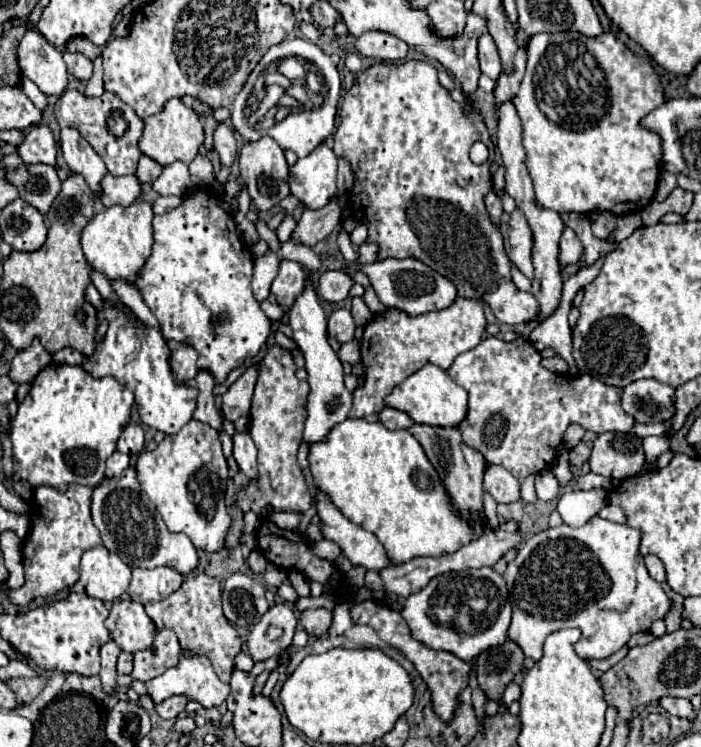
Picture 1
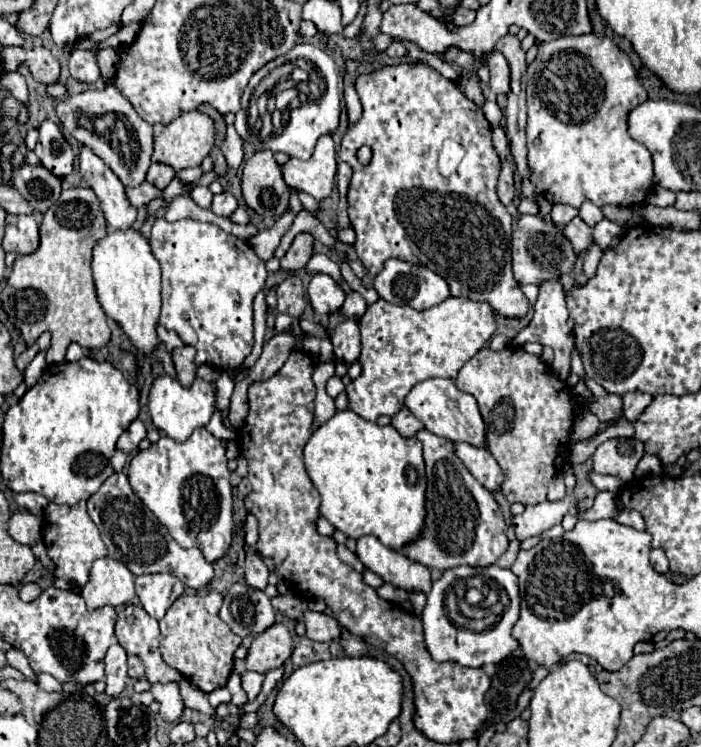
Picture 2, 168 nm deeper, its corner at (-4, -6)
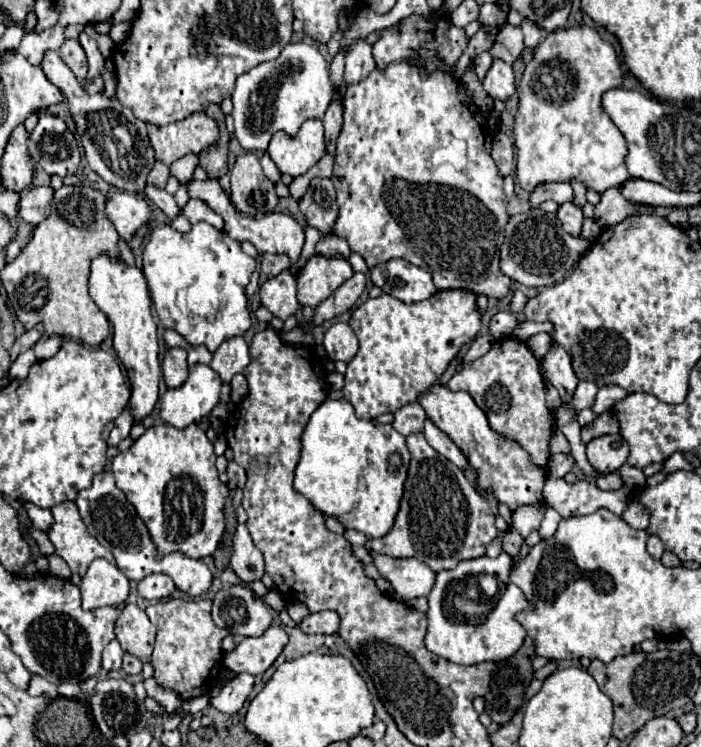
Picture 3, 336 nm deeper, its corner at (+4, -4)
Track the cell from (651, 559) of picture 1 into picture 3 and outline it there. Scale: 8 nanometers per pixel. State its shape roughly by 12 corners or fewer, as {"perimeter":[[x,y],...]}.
{"perimeter":[[656,535],[648,537],[648,553],[660,559],[664,543]]}

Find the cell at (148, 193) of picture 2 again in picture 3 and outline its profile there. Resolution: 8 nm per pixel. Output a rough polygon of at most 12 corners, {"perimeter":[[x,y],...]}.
{"perimeter":[[154,185],[144,189],[158,209],[170,219],[176,219],[180,207],[174,197]]}

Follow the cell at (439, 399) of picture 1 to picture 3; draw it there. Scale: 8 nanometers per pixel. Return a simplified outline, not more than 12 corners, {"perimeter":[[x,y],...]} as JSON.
{"perimeter":[[470,393],[418,403],[510,511],[544,501],[546,469],[492,431]]}

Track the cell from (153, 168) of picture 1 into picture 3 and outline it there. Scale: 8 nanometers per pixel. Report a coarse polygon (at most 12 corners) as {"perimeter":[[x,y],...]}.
{"perimeter":[[156,161],[148,175],[148,185],[164,189],[168,177],[168,167]]}

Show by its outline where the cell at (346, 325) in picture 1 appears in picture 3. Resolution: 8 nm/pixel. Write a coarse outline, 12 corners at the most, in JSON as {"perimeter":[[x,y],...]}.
{"perimeter":[[336,323],[324,335],[332,359],[348,363],[358,339],[348,323]]}

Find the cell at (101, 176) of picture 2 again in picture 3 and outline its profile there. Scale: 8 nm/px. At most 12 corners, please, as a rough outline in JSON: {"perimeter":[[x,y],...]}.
{"perimeter":[[108,193],[106,215],[130,243],[156,219],[140,195]]}

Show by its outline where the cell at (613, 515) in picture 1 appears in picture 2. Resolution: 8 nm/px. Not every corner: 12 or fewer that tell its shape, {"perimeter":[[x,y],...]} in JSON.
{"perimeter":[[622,511],[616,521],[644,531],[644,519],[638,511]]}

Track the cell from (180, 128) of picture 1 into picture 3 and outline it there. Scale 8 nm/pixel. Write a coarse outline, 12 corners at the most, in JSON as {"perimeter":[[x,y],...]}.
{"perimeter":[[206,113],[148,125],[156,159],[172,165],[218,141]]}

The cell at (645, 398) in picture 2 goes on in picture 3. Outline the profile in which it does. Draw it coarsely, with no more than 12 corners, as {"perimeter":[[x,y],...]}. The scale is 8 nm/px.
{"perimeter":[[604,385],[594,399],[592,411],[602,415],[626,397],[618,385]]}

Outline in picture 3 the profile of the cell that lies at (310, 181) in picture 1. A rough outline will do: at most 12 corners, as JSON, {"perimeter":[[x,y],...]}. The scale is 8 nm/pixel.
{"perimeter":[[322,121],[296,137],[274,133],[266,153],[280,173],[304,175],[326,153]]}

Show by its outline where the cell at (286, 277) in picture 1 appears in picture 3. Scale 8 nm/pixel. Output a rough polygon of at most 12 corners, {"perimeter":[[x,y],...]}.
{"perimeter":[[290,269],[260,287],[260,301],[278,319],[298,311]]}

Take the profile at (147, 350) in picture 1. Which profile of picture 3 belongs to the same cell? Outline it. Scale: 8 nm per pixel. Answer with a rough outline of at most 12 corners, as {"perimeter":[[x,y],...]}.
{"perimeter":[[190,366],[184,385],[160,399],[162,419],[178,429],[218,405],[222,379]]}

